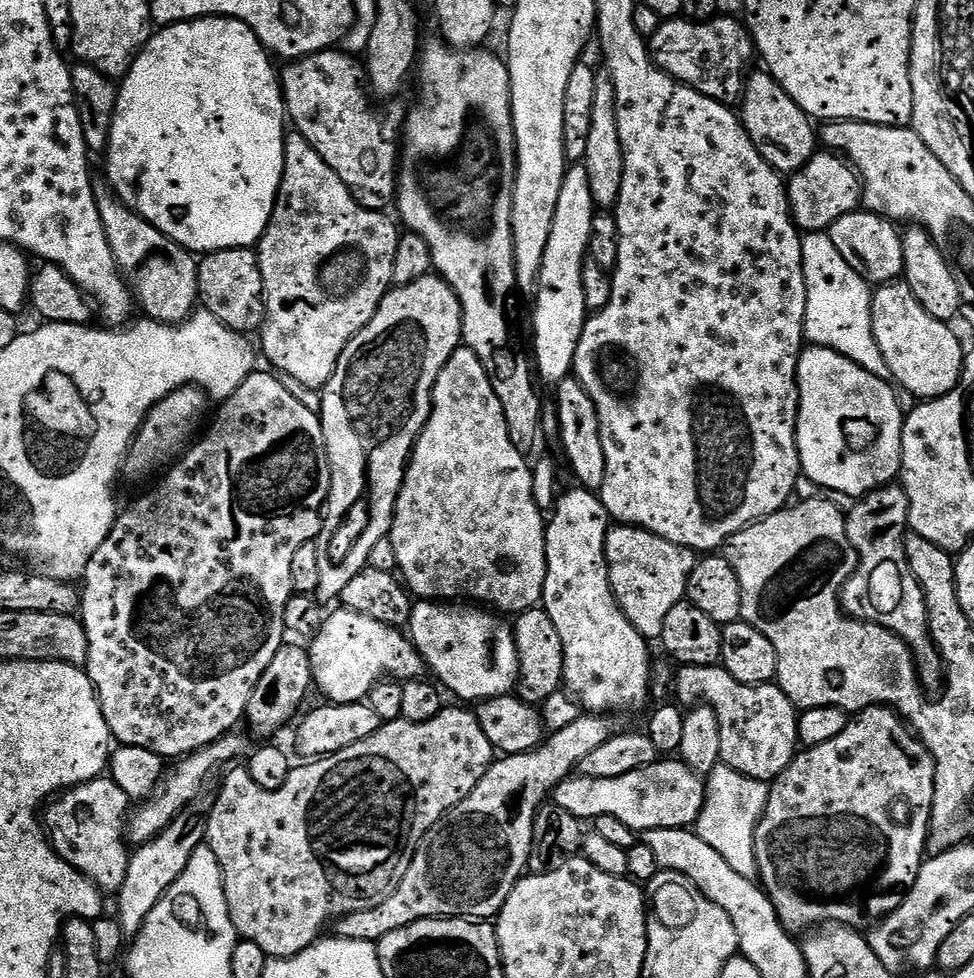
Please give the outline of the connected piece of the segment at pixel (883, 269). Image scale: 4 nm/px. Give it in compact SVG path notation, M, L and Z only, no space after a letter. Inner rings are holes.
M857 210L838 218L828 229L826 235L834 242L842 258L858 270L858 274L869 285L879 286L899 281L904 275L904 251L902 250L902 232L893 221L885 216L875 216L867 210Z

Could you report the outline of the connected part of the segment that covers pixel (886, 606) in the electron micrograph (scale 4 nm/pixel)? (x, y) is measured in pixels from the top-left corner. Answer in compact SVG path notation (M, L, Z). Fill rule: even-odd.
M899 483L885 484L853 503L846 514L846 534L856 551L856 569L840 592L840 606L853 620L877 624L903 638L916 657L921 689L936 694L946 683L944 659L932 640L932 631L928 629L924 591L908 564L904 549L904 537L908 531L908 499Z

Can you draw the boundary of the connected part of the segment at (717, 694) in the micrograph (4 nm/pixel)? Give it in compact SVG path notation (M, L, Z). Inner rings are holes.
M684 666L674 676L675 703L680 706L707 706L718 714L722 730L721 761L755 780L771 782L795 758L800 735L798 709L779 684L743 684L723 666ZM680 671L680 672L679 672ZM688 704L688 705L684 705Z

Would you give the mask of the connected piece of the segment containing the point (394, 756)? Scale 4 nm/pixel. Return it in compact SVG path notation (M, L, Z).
M446 706L437 716L430 718L430 722L410 722L403 718L399 720L390 720L381 723L380 729L374 734L370 734L370 738L362 738L362 742L354 742L354 746L346 746L346 750L338 750L334 754L329 756L322 756L313 759L311 762L304 762L304 765L299 768L299 766L293 767L292 772L286 778L286 782L278 790L273 792L266 791L262 786L258 786L258 782L254 782L254 778L250 775L247 767L236 766L240 768L233 767L228 773L224 781L220 784L220 793L216 796L216 801L211 801L208 814L208 831L206 833L206 847L210 850L214 850L214 858L218 858L218 866L224 872L224 893L226 894L226 906L230 910L230 918L234 922L236 927L236 934L240 940L249 940L254 942L254 946L262 946L262 950L267 954L269 958L275 958L278 960L288 960L292 956L297 956L302 954L309 948L310 945L317 943L321 939L324 927L331 925L333 922L340 919L341 916L346 914L358 914L359 912L365 912L366 910L374 910L374 906L382 906L382 902L386 902L386 898L390 898L390 894L394 894L394 890L398 890L398 886L402 886L402 878L406 878L406 870L410 870L410 862L414 862L414 854L418 850L418 846L426 838L426 834L429 830L436 825L439 820L441 820L447 812L451 810L454 806L458 806L458 802L462 802L467 798L468 795L474 790L474 786L478 786L478 782L482 782L482 778L486 774L486 770L492 765L494 759L494 749L490 738L486 738L486 734L482 731L482 726L478 722L475 711L469 710L467 712L467 707L456 706L460 708L452 708L452 706Z

